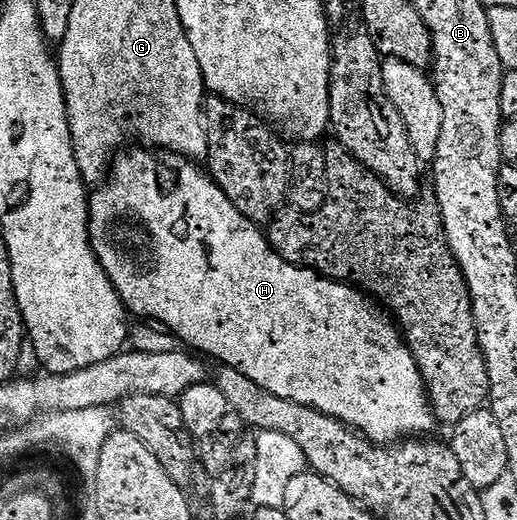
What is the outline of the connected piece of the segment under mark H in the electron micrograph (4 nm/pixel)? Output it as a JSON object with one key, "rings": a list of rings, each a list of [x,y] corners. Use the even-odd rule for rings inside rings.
{"rings":[[[165,149],[123,150],[114,156],[104,182],[95,190],[99,191],[89,196],[90,248],[98,258],[98,264],[104,269],[108,281],[112,281],[127,312],[131,316],[139,315],[142,318],[139,320],[161,325],[179,344],[187,343],[182,345],[191,352],[201,353],[203,356],[211,355],[212,358],[219,359],[219,364],[235,367],[237,371],[244,373],[244,377],[248,377],[248,381],[256,381],[260,389],[268,389],[268,393],[276,393],[276,397],[284,397],[288,401],[296,401],[300,405],[308,405],[320,413],[336,417],[374,443],[392,443],[429,432],[426,430],[435,426],[436,420],[431,412],[427,389],[422,382],[422,370],[417,367],[413,353],[406,346],[403,332],[396,326],[395,320],[388,317],[387,312],[365,291],[349,283],[336,283],[311,268],[297,267],[295,263],[280,258],[271,247],[263,228],[244,217],[228,201],[228,197],[209,174],[197,167],[197,162],[189,163],[186,159],[189,158],[185,154]]]}

